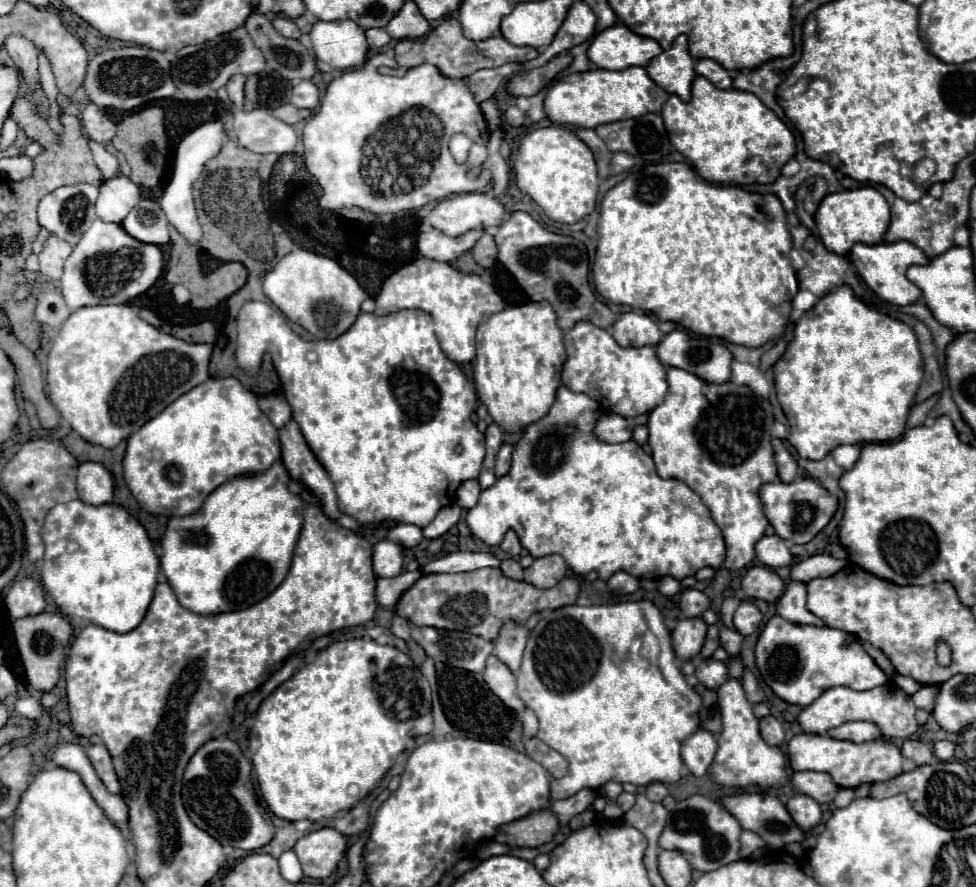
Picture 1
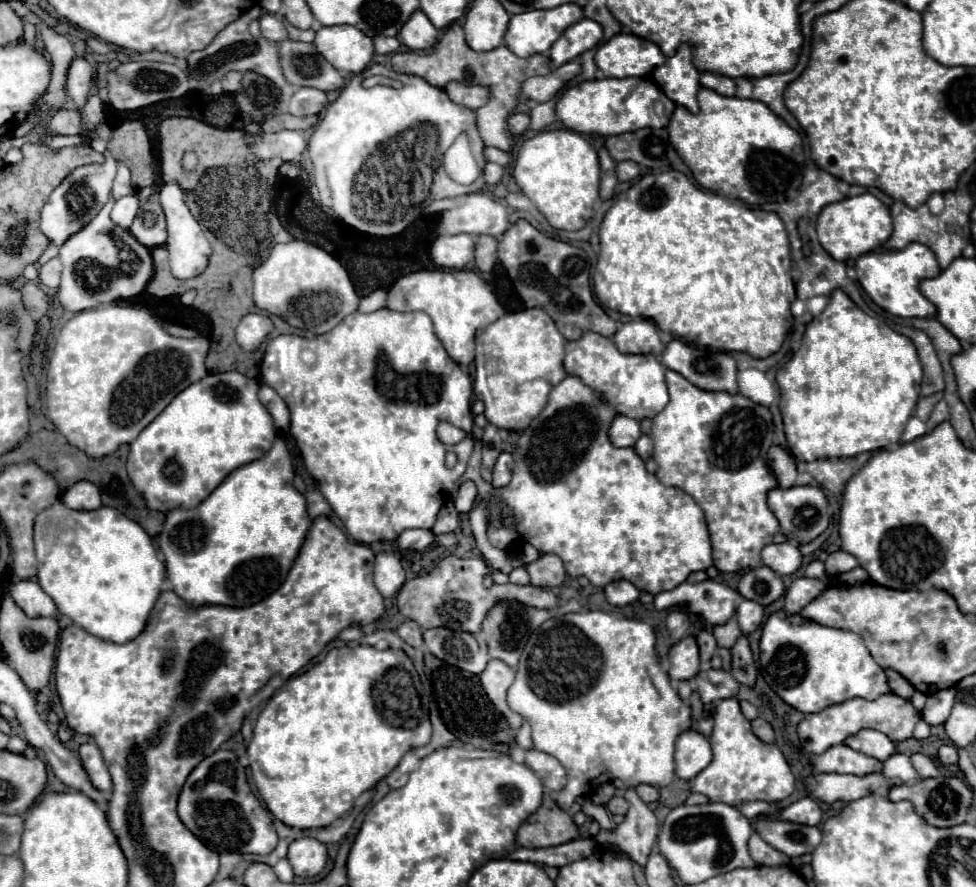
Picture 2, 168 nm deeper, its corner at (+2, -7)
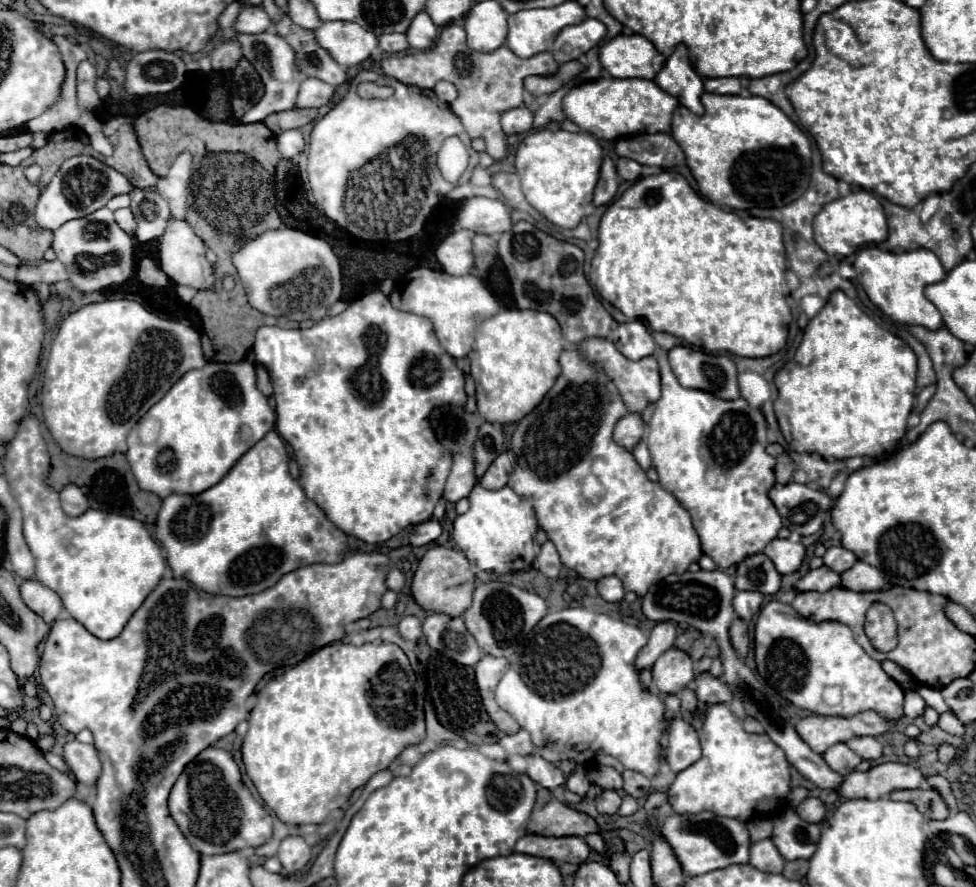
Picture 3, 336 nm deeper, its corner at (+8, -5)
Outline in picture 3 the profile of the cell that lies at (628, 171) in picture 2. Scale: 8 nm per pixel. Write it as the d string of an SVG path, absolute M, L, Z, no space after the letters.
M619 159L617 161L617 173L619 173L619 177L621 179L625 179L625 181L635 181L635 179L639 179L639 175L641 175L641 165L637 163L637 161L633 161L633 159Z

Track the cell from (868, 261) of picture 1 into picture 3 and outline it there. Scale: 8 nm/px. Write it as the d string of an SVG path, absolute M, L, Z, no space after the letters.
M863 247L853 261L853 269L857 271L857 279L865 289L867 297L871 299L871 303L877 305L893 321L905 325L921 325L933 331L943 325L941 313L925 297L925 287L943 281L947 275L935 253L927 249L893 253L893 251L883 251L879 247Z

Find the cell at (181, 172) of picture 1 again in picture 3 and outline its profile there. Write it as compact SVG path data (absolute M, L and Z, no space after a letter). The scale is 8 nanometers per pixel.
M171 219L165 233L159 239L159 259L161 269L169 275L175 285L187 285L193 289L213 289L217 281L215 267L205 257L205 243L197 237L197 233L187 225L187 221Z

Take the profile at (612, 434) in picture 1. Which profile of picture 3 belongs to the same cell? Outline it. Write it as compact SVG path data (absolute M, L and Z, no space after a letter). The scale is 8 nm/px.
M629 413L625 415L613 433L613 439L617 445L625 447L627 451L633 451L633 447L639 443L639 439L643 437L643 419L639 413Z

